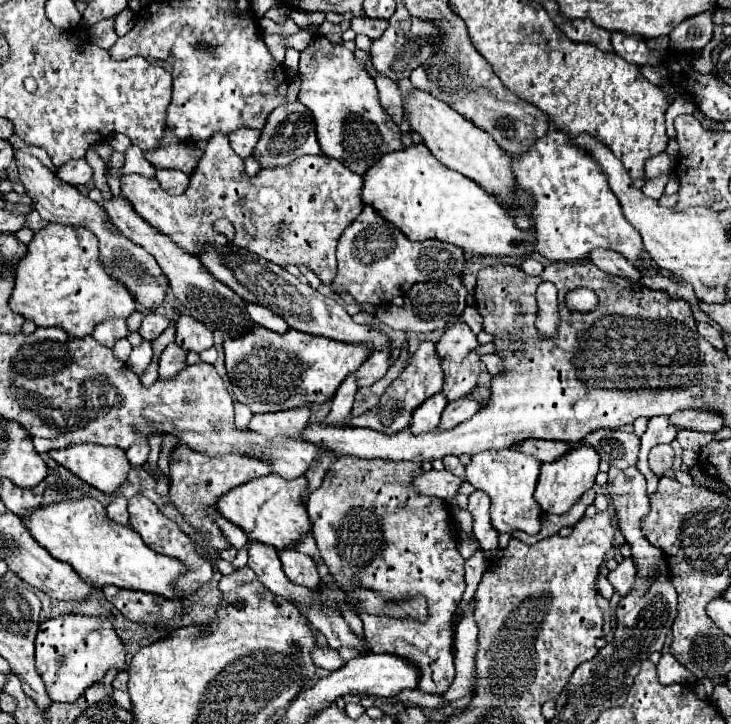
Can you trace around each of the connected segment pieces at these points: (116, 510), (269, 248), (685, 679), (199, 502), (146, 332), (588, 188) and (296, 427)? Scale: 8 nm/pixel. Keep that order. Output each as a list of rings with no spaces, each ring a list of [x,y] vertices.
[[[118,497],[114,503],[110,503],[106,507],[106,511],[108,511],[108,517],[112,521],[116,521],[120,525],[128,525],[130,517],[128,517],[128,509],[126,509],[126,499],[124,497]]]
[[[216,133],[216,137],[210,137],[206,141],[204,155],[196,169],[190,175],[190,185],[182,195],[168,195],[160,183],[154,177],[142,177],[138,173],[122,175],[120,177],[122,197],[128,199],[128,203],[134,207],[134,211],[148,221],[152,227],[174,239],[176,245],[180,245],[184,251],[198,255],[200,251],[206,251],[204,243],[210,243],[217,252],[221,252],[228,245],[228,240],[222,234],[214,231],[214,221],[228,219],[236,227],[236,239],[232,245],[248,249],[276,265],[300,265],[304,263],[308,269],[312,269],[324,285],[330,285],[336,277],[336,243],[342,235],[342,231],[358,217],[358,213],[364,207],[362,201],[362,187],[364,179],[346,169],[340,161],[334,161],[326,155],[304,155],[298,157],[294,163],[274,169],[260,169],[254,177],[248,177],[244,171],[244,161],[238,157],[230,143],[228,135]]]
[[[664,653],[660,663],[658,663],[658,679],[668,685],[668,683],[682,683],[688,685],[690,681],[694,681],[694,675],[690,671],[686,671],[672,653]]]
[[[176,445],[172,451],[174,461],[170,461],[170,499],[172,503],[182,511],[182,515],[190,521],[192,527],[202,531],[206,535],[206,543],[214,549],[228,549],[230,543],[222,535],[222,531],[212,525],[210,517],[206,515],[206,507],[216,507],[216,499],[230,491],[234,485],[242,485],[250,479],[268,475],[272,471],[272,465],[268,459],[260,457],[246,457],[240,453],[226,453],[224,457],[206,457],[206,453],[194,453],[186,445]]]
[[[150,311],[150,313],[144,315],[144,321],[142,321],[138,333],[140,333],[146,341],[154,341],[154,339],[168,327],[168,323],[170,323],[170,319],[168,319],[166,315],[160,315],[160,313]]]
[[[552,123],[548,133],[540,137],[526,153],[510,155],[512,171],[518,185],[534,195],[534,223],[538,225],[538,253],[550,261],[584,261],[598,247],[612,249],[630,261],[644,279],[660,275],[656,267],[646,267],[640,233],[624,219],[618,199],[608,187],[600,165],[568,141],[566,133]]]
[[[304,405],[304,407],[298,407],[298,409],[254,415],[248,429],[258,431],[260,435],[264,435],[268,439],[294,437],[296,433],[300,433],[302,427],[306,427],[308,419],[310,419],[310,409]]]

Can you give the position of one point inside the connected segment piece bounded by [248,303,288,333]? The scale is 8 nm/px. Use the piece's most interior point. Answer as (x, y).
(265, 317)

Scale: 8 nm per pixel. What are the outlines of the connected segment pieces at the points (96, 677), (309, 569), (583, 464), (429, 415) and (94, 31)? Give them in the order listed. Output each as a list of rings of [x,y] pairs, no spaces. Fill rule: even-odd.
[[[64,613],[40,623],[36,637],[36,669],[46,679],[50,699],[60,703],[74,703],[82,693],[102,681],[106,671],[126,667],[126,647],[118,639],[108,617]]]
[[[284,549],[280,551],[280,561],[284,567],[286,577],[296,583],[296,585],[304,585],[304,587],[318,587],[320,583],[320,575],[316,571],[316,563],[312,557],[298,553],[294,549]]]
[[[580,445],[578,449],[570,451],[562,459],[558,459],[554,463],[544,463],[540,477],[538,477],[536,493],[534,493],[534,499],[540,505],[540,509],[544,513],[554,513],[554,515],[566,513],[594,485],[594,477],[598,473],[598,461],[600,461],[598,453],[592,447]]]
[[[438,393],[438,395],[426,399],[424,405],[420,405],[420,409],[416,409],[412,415],[412,421],[410,421],[412,433],[424,433],[424,431],[436,429],[446,405],[448,405],[448,401],[446,401],[444,393]]]
[[[110,17],[110,19],[104,19],[104,21],[98,21],[98,25],[92,25],[90,27],[90,37],[92,41],[102,47],[102,49],[110,49],[116,41],[118,41],[118,35],[114,31],[114,19],[116,17]]]

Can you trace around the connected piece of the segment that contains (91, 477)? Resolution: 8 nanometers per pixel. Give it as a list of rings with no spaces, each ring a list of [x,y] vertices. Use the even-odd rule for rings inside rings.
[[[68,445],[66,449],[52,449],[48,455],[54,461],[58,461],[60,465],[64,465],[66,469],[70,469],[74,475],[78,475],[88,485],[100,489],[102,493],[114,493],[122,485],[122,481],[126,479],[128,471],[130,471],[130,463],[128,463],[128,459],[124,455],[124,449],[118,449],[118,447]]]

